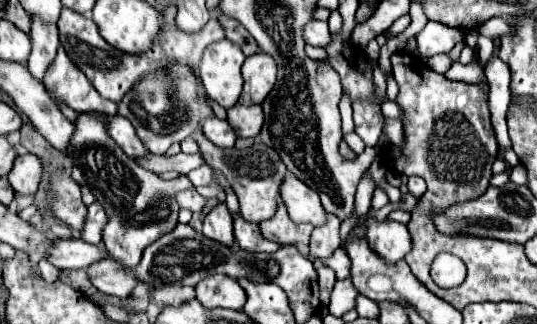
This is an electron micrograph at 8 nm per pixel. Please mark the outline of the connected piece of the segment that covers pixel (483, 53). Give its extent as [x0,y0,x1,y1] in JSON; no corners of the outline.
[471,29,495,66]

